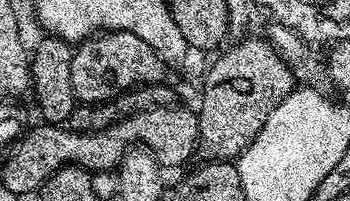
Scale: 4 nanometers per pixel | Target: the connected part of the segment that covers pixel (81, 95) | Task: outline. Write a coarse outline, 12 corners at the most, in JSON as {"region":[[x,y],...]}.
{"region":[[123,29],[73,50],[72,91],[83,105],[165,78],[167,62]]}

